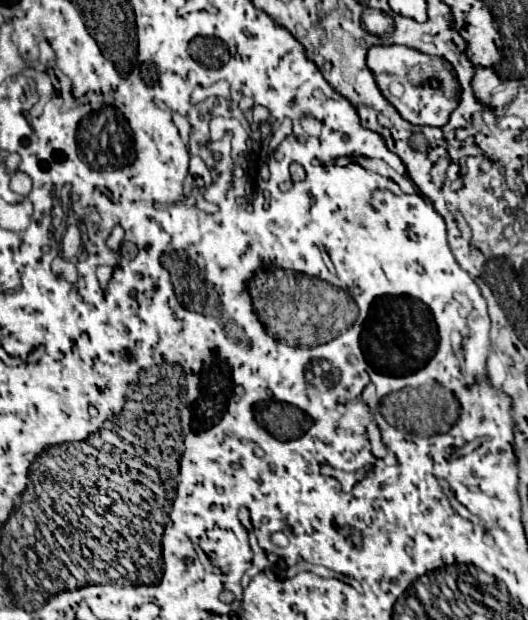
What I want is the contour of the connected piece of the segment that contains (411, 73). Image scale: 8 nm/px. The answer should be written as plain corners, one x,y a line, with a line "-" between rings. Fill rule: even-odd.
401,45
371,47
367,53
367,65
375,73
381,93
393,103
393,107
399,111
399,115
413,125
443,127
443,125
447,125
451,113
459,105
459,93
461,93
459,83
453,89
455,91
453,97
445,95
445,81
443,81
441,69
439,69
439,65
443,65
443,61
439,57
427,57
425,53
419,53
417,49
401,47
-
395,81
403,87
403,93
399,97
395,97
391,93
391,83
395,83

